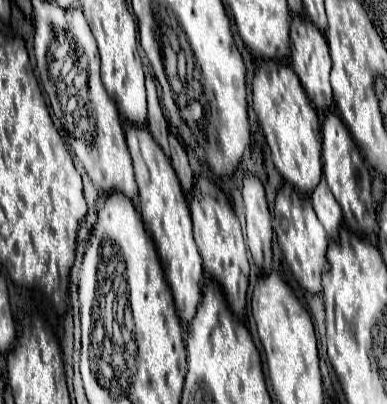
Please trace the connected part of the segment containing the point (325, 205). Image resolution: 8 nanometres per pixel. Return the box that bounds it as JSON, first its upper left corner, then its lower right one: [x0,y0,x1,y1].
[311,179,343,239]

